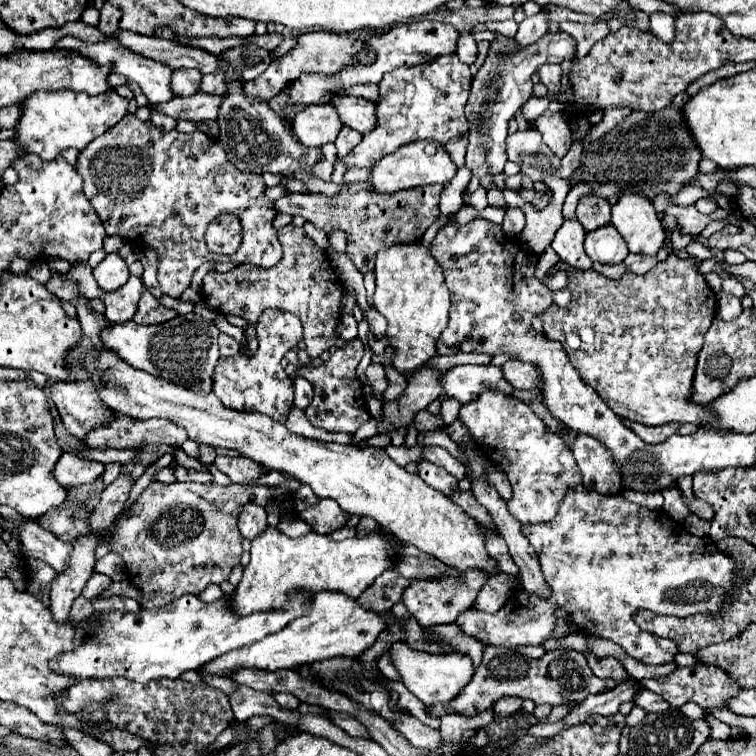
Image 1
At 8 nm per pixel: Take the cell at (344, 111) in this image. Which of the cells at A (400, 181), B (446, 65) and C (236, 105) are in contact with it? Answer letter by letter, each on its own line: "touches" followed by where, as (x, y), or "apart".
A: apart
B: touches (375, 119)
C: apart

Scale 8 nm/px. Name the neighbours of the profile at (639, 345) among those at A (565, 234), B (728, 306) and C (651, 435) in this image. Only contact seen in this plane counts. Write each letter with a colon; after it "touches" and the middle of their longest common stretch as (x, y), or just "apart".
A: touches (574, 267)
B: touches (716, 305)
C: touches (649, 425)

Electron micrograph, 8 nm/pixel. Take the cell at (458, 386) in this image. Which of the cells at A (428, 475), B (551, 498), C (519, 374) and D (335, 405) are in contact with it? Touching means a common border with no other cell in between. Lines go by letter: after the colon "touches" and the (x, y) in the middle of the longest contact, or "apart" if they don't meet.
A: apart
B: touches (487, 387)
C: touches (506, 379)
D: apart

